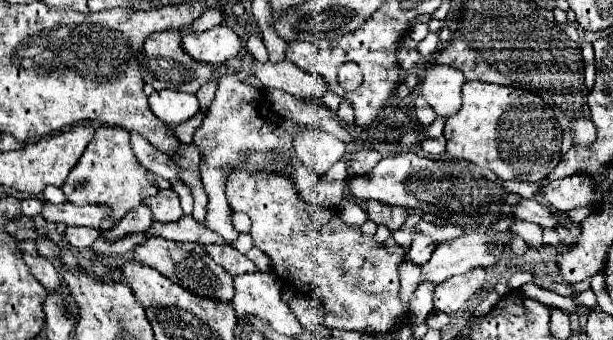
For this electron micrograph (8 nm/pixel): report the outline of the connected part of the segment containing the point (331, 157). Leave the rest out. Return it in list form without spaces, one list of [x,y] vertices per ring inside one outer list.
[[[305,128],[295,136],[295,152],[311,172],[327,172],[345,154],[345,144],[335,136],[319,130]]]

